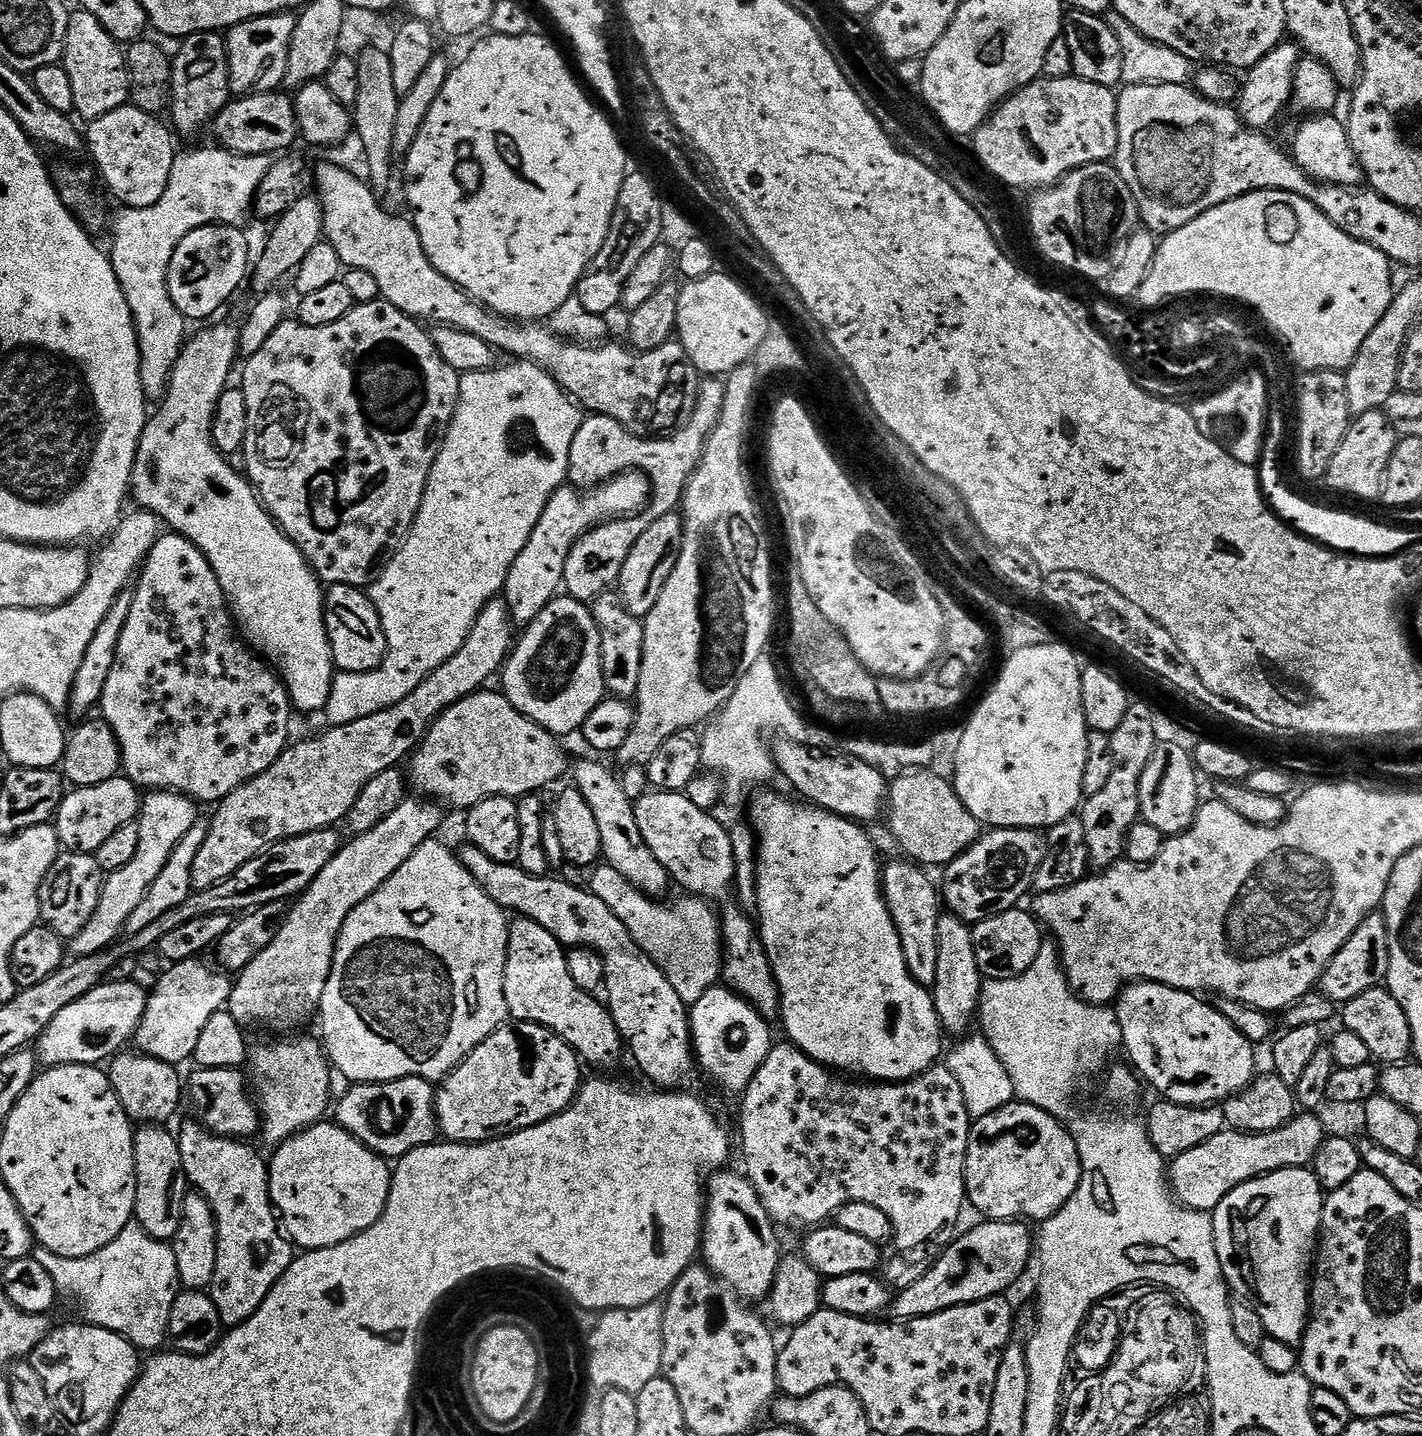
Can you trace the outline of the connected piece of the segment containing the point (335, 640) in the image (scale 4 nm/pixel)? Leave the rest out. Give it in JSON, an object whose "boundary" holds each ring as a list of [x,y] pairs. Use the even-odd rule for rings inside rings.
{"boundary":[[[333,584],[324,597],[324,621],[332,660],[340,672],[372,672],[380,667],[388,652],[386,634],[378,610],[363,588]]]}

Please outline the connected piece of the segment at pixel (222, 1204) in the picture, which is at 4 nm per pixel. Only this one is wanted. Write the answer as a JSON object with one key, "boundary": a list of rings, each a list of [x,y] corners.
{"boundary":[[[188,1118],[181,1126],[176,1141],[178,1150],[182,1150],[182,1166],[186,1170],[189,1185],[210,1202],[212,1213],[216,1215],[218,1266],[214,1266],[210,1295],[214,1306],[218,1306],[218,1318],[222,1318],[225,1329],[234,1328],[256,1313],[266,1294],[270,1294],[272,1287],[279,1282],[282,1274],[286,1274],[294,1259],[294,1245],[286,1235],[276,1207],[272,1204],[268,1181],[269,1161],[265,1157],[263,1160],[248,1145],[251,1143],[240,1138],[214,1134],[192,1118]]]}

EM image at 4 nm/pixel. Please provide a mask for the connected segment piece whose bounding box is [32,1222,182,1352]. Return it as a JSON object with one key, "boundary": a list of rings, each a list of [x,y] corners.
{"boundary":[[[133,1222],[109,1246],[87,1255],[86,1258],[62,1258],[42,1247],[37,1247],[32,1257],[46,1267],[50,1278],[54,1278],[57,1293],[61,1297],[70,1296],[80,1304],[83,1319],[87,1323],[126,1336],[142,1352],[159,1351],[164,1346],[162,1344],[167,1343],[170,1312],[182,1290],[177,1256],[167,1241],[154,1239],[139,1224]]]}

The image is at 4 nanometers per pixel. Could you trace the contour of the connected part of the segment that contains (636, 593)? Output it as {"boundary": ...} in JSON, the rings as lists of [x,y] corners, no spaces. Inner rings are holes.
{"boundary":[[[679,511],[650,522],[650,526],[642,530],[642,538],[634,542],[634,550],[630,550],[618,581],[620,600],[626,606],[626,610],[630,610],[630,614],[643,618],[650,614],[650,610],[654,610],[654,606],[658,606],[662,589],[666,587],[670,574],[674,574],[678,554],[682,554],[683,537],[684,521]]]}

